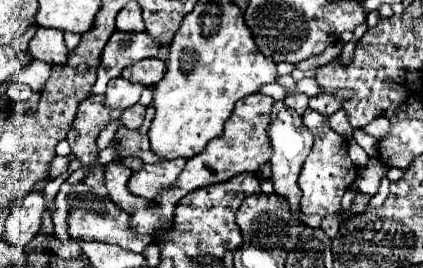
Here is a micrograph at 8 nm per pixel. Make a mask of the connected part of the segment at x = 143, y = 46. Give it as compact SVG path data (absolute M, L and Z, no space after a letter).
M116 30L102 50L98 76L102 74L112 80L112 78L120 76L120 72L126 66L130 66L142 58L158 56L158 50L160 50L160 44L154 38L150 38L146 32L134 34L134 32Z

